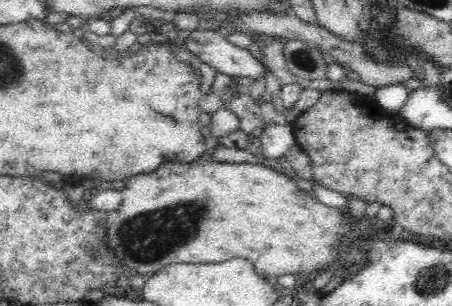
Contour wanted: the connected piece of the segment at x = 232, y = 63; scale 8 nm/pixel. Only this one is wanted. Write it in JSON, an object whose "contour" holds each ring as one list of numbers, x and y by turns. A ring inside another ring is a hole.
{"contour":[[193,30,182,45,217,72,250,84,259,77,265,78,267,68,260,57,255,58,247,48,229,43,218,31]]}

